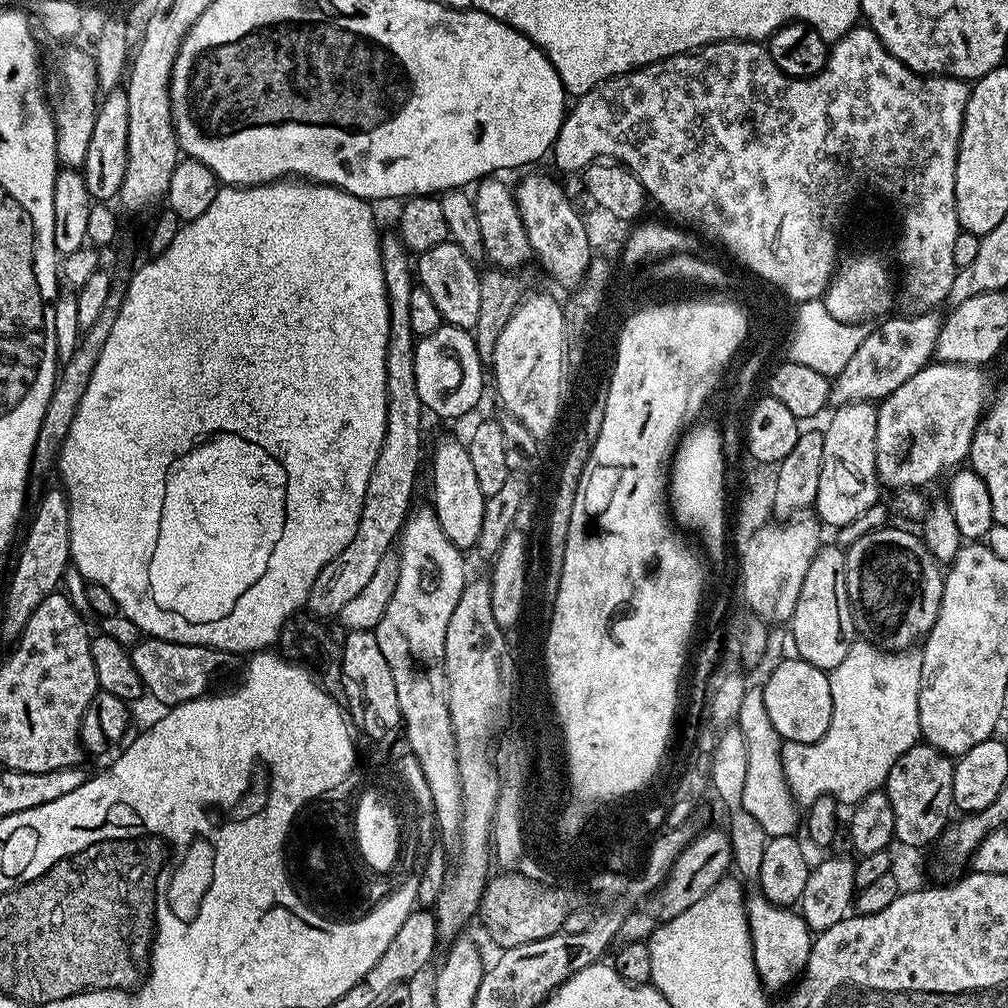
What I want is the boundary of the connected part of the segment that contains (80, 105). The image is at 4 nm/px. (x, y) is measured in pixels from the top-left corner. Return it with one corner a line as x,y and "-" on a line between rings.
72,48
66,51
60,62
60,74
64,84
64,100
56,106
56,158
65,168
83,169
86,150
90,150
90,136
93,134
99,88
94,60
87,49

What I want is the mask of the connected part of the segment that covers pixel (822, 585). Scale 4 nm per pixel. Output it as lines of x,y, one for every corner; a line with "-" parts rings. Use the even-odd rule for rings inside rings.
825,543
816,551
810,562
810,570
806,570
806,582
802,582
802,594
798,594
798,606
794,610
790,621
790,630
794,634
795,645
799,659
810,662
810,666
818,666
831,670
848,658
848,651
852,649
858,633
854,626
852,607
846,586
846,570
848,569
848,553
843,547

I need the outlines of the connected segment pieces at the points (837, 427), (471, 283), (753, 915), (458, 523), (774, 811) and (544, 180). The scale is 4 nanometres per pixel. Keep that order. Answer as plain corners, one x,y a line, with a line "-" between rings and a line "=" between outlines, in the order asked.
854,402
833,411
828,428
823,429
822,475
818,478
818,494
814,505
821,525
844,528
855,525
856,520
870,506
881,499
882,485
876,469
876,443
878,442
877,405
872,402
=
451,242
434,246
434,250
419,253
414,264
415,279
419,287
424,288
426,294
430,294
434,306
438,306
438,314
443,323
469,330
475,329
478,322
478,290
481,277
481,273
476,272
476,268
474,261
466,258
460,247
=
763,907
748,908
748,929
752,939
758,978
764,983
765,989
772,993
778,991
779,988
787,989
800,979
806,962
810,958
814,933
811,928
806,926
799,911
793,910
791,907
=
463,439
460,440
444,440
440,445
437,446
436,450
431,451
430,460
432,456
432,500
431,503
434,505
436,510
436,517
438,522
442,526
442,530
446,534
446,538
450,538
450,542
454,542
454,546
461,550
472,550
475,549
476,543
478,542
478,533
482,530
482,514
484,513
484,502
485,496
482,494
481,488
478,486
478,477
474,474
474,465
470,459
470,450
468,449
467,443
=
751,685
745,689
736,723
746,739
747,748
746,783
741,809
753,814
770,838
791,836
797,831
795,828
799,827
800,813
796,810
795,799
785,781
784,769
781,766
783,743
770,722
769,714
766,713
764,689
761,685
=
524,176
520,185
514,188
517,208
526,234
530,238
533,257
557,280
565,284
568,290
575,289
592,265
594,251
587,241
585,217
572,205
570,197
556,180
548,176

